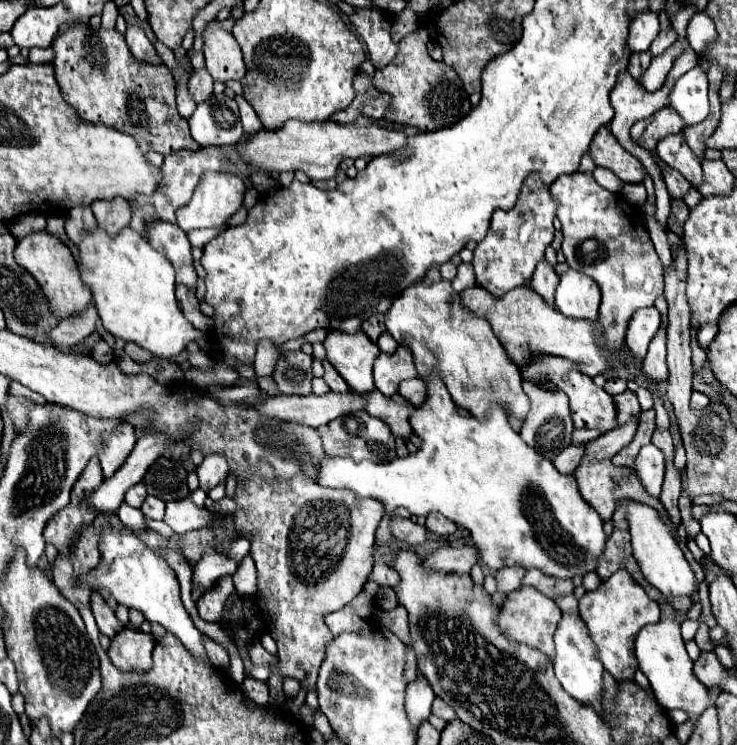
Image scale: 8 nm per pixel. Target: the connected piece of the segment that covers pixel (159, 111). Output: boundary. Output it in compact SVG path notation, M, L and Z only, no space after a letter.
M72 24L52 42L52 50L54 50L52 64L56 70L56 80L62 90L62 96L68 100L68 104L72 104L78 110L80 118L86 118L90 122L102 122L110 128L130 132L138 140L144 152L154 150L166 156L182 148L188 148L188 150L200 148L200 144L190 134L188 120L182 118L176 110L176 84L174 84L170 68L168 66L142 68L142 64L134 60L124 40L124 34L120 34L118 30L114 28L106 30L102 26L98 30L92 30L88 24Z

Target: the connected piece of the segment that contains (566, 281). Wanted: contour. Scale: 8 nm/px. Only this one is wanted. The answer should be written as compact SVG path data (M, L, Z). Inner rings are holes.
M570 268L560 276L554 306L566 318L598 320L600 288L586 274Z

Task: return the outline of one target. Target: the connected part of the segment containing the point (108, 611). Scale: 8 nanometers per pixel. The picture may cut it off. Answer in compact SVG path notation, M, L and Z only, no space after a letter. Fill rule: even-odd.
M92 592L90 604L92 604L92 612L94 612L94 618L96 618L100 632L106 634L108 638L114 638L118 634L118 630L122 630L122 624L116 618L116 614L112 612L112 608L106 604L106 600L98 592Z

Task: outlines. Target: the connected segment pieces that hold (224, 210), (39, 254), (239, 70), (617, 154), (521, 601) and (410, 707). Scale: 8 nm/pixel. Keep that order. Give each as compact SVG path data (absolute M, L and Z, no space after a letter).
M206 172L200 178L200 182L198 182L198 186L196 186L190 202L176 212L178 226L184 232L194 230L194 228L224 226L226 218L230 218L232 214L236 214L236 210L242 206L244 192L246 192L246 184L244 184L242 176L238 176L234 172Z
M40 230L40 232L32 232L32 234L24 236L22 240L18 240L18 246L14 250L14 258L18 260L18 264L22 268L32 272L32 276L38 280L38 284L42 284L46 298L50 300L50 304L54 304L54 308L58 308L58 316L66 318L66 316L78 314L90 304L90 300L92 300L90 290L82 284L82 280L78 276L76 260L72 256L70 248L66 244L62 244L50 232Z
M210 22L204 32L204 58L206 68L214 80L242 80L246 76L246 66L242 60L242 50L232 36L224 30L222 22Z
M608 126L600 128L590 144L590 154L596 166L612 170L622 182L628 184L640 184L646 178L646 170L640 164L638 158L634 158L630 152L626 152L614 134L608 130Z
M518 588L518 590L510 592L508 600L504 602L502 612L500 612L500 628L506 634L510 634L518 642L524 642L532 648L542 650L550 658L554 656L554 640L552 638L554 638L558 620L560 620L560 608L556 606L556 602L552 598L546 598L536 588Z
M418 678L418 680L408 684L408 690L406 690L406 712L408 712L410 722L414 724L414 728L418 728L418 724L422 720L428 720L428 716L432 714L434 698L436 696L434 696L430 684L424 678Z

